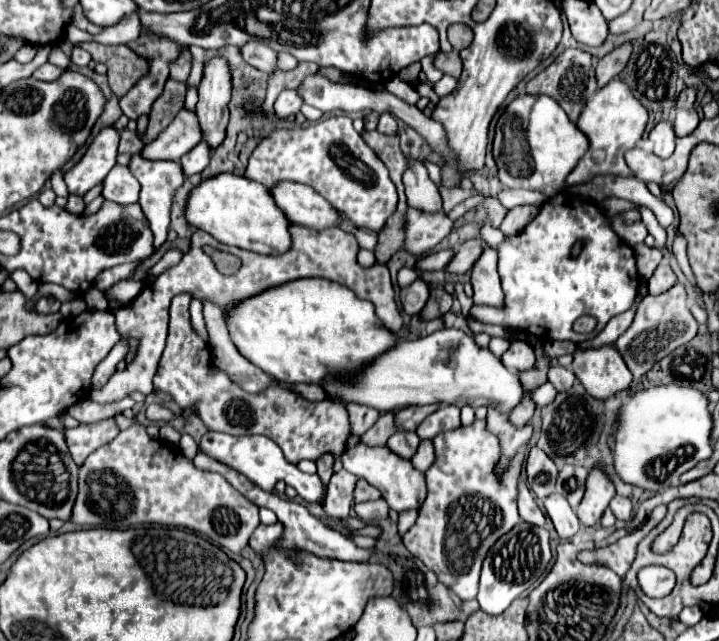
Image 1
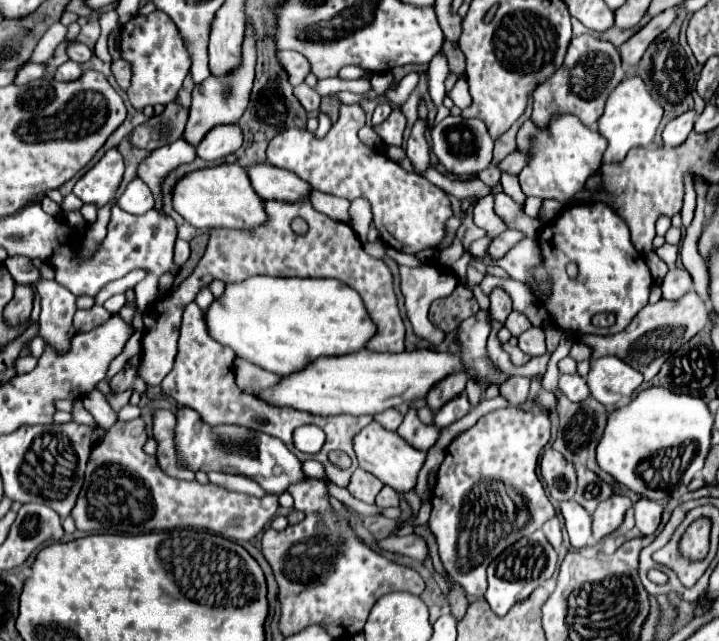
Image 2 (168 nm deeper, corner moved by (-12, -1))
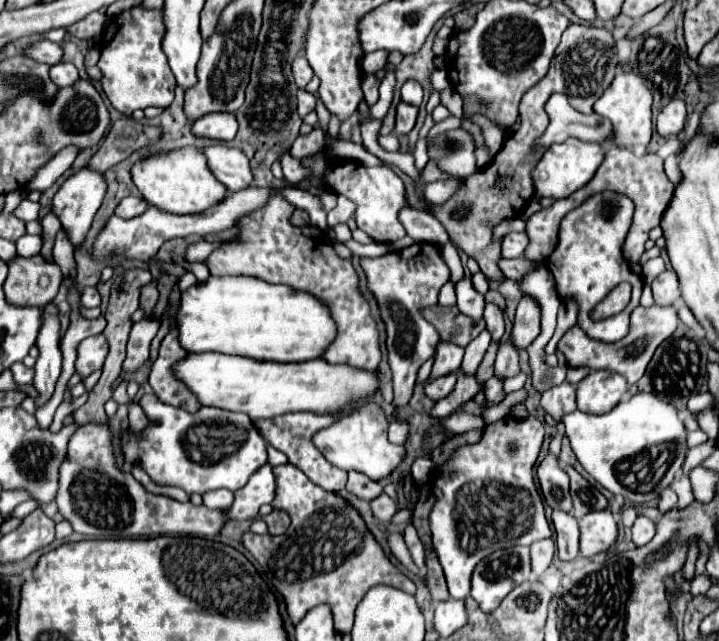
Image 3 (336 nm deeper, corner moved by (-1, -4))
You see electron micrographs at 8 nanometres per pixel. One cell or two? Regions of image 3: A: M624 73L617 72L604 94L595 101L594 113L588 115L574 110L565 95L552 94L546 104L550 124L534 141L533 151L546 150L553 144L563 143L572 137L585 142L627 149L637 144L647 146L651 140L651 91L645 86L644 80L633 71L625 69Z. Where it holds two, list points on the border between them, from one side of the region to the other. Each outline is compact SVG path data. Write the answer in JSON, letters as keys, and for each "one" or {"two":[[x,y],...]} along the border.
{"A":{"two":[[594,113],[598,113],[610,121],[611,132],[605,139],[605,144]]}}

